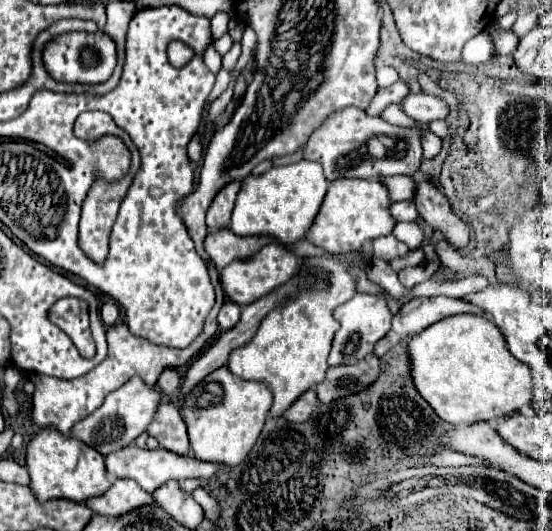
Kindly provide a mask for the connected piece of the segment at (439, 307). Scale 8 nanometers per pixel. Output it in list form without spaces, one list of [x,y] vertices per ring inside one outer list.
[[[435,296],[435,298],[415,298],[409,300],[399,308],[399,312],[393,318],[393,326],[381,342],[375,346],[375,356],[383,356],[389,348],[393,348],[399,340],[413,336],[427,326],[439,322],[441,318],[453,316],[453,314],[463,314],[463,312],[473,312],[481,314],[479,308],[475,308],[469,302],[463,302],[459,298],[447,298],[447,296]]]

